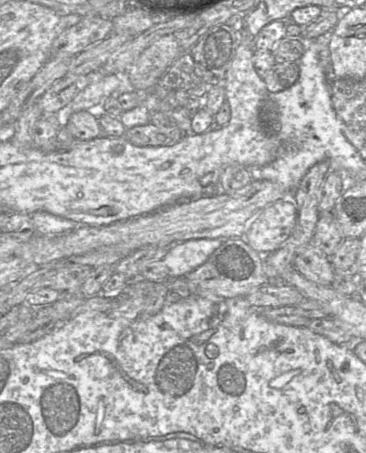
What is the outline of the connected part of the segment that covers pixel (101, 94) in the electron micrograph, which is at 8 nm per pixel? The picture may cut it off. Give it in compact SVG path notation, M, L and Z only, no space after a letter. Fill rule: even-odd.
M97 70L88 74L87 78L88 84L75 95L66 107L56 114L62 126L66 125L72 113L94 108L115 92L130 93L135 91L124 72L106 74Z

